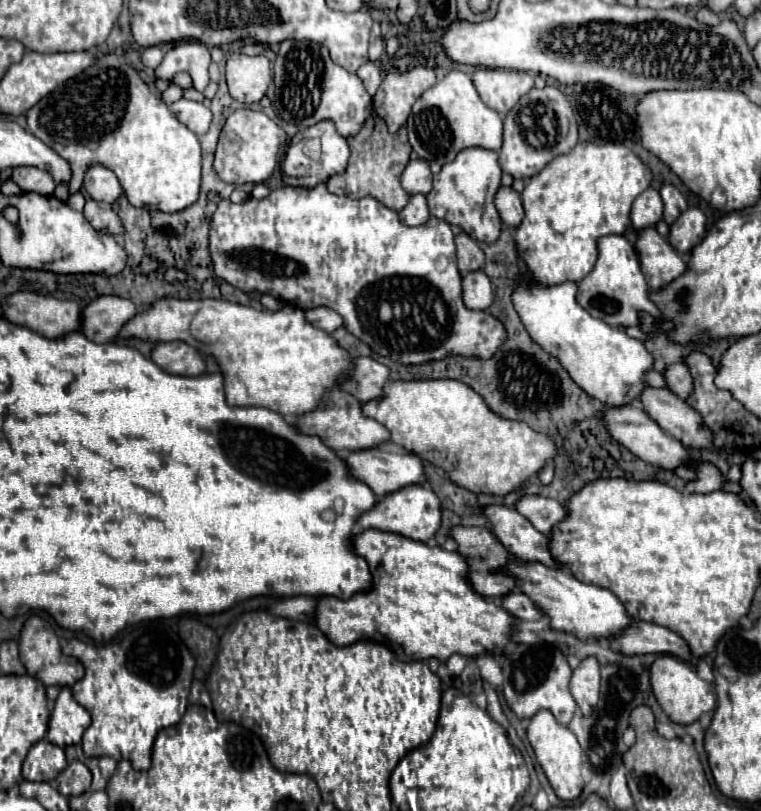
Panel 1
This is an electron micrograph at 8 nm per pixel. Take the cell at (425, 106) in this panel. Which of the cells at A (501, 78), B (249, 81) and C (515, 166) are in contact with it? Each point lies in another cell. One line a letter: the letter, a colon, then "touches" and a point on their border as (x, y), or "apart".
A: touches (480, 96)
B: apart
C: touches (502, 134)

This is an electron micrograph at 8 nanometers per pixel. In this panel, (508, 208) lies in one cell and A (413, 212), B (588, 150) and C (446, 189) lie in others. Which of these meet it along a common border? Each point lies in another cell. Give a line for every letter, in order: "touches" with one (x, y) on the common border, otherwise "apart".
A: apart
B: touches (524, 210)
C: touches (496, 206)

